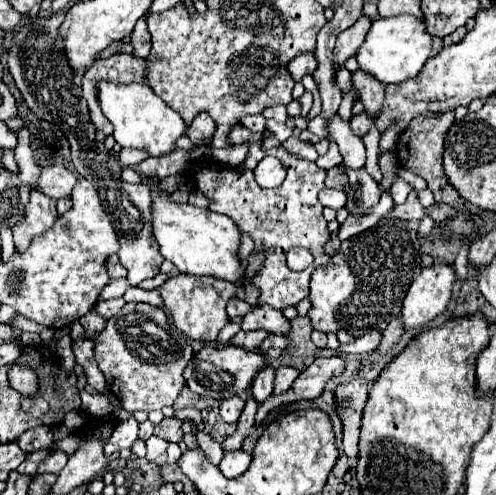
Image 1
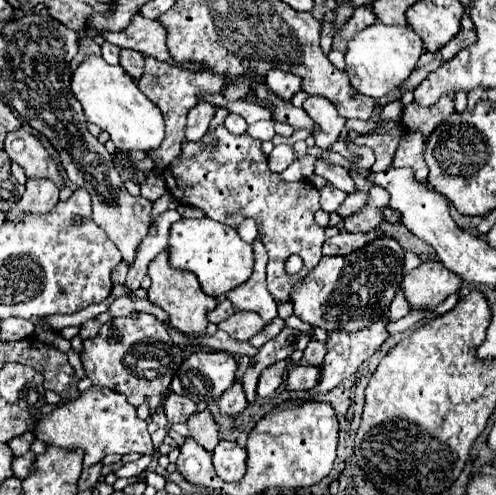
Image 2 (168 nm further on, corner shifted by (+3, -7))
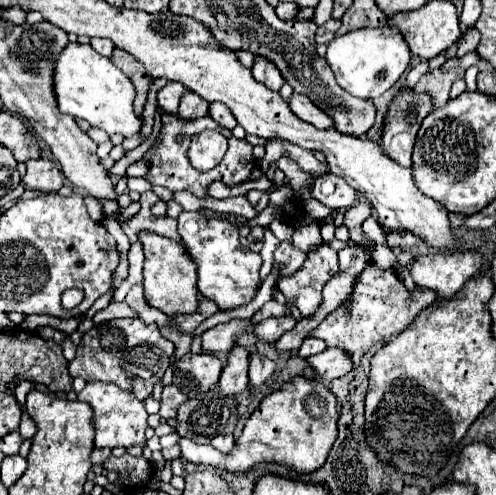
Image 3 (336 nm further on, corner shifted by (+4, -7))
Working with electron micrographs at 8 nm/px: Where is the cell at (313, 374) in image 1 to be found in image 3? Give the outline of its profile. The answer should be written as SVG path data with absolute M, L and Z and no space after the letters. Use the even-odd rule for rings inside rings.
M368 264L362 270L362 274L356 282L356 288L348 300L350 318L344 316L344 308L334 310L312 330L312 336L324 340L326 346L330 346L330 348L336 346L336 348L348 350L348 356L352 358L352 364L356 368L356 364L360 364L362 356L370 348L374 348L380 342L390 340L396 334L400 334L402 330L406 330L416 320L416 316L424 308L428 308L432 302L436 302L434 292L424 290L424 288L416 288L414 294L408 294L406 288L402 286L400 278L392 270L380 270L372 264Z

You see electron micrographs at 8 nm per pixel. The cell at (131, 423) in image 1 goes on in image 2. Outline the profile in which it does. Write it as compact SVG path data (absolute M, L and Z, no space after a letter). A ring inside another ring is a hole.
M129 314L125 318L113 318L101 326L95 338L83 340L81 364L85 376L103 388L117 390L127 396L133 406L149 404L151 414L161 404L161 394L169 388L173 372L183 362L183 350L173 344L167 328L151 314Z

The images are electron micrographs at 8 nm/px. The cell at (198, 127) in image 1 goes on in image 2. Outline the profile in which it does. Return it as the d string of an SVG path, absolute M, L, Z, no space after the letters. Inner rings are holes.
M197 102L189 114L187 114L187 126L185 126L185 138L187 140L199 140L207 130L209 122L215 116L215 106L207 102Z

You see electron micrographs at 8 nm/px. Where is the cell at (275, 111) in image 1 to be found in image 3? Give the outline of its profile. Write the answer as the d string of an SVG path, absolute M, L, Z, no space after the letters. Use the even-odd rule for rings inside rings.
M168 82L160 92L158 92L158 104L160 108L164 108L170 114L178 112L178 102L184 96L184 92L188 92L182 84L176 82Z

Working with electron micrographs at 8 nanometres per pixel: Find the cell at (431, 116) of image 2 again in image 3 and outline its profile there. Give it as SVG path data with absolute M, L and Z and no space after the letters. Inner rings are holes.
M432 70L432 72L428 72L420 78L420 82L412 88L412 92L430 94L432 96L432 106L442 108L450 100L450 88L452 88L454 80L458 80L462 76L464 76L462 70L454 70L454 72Z

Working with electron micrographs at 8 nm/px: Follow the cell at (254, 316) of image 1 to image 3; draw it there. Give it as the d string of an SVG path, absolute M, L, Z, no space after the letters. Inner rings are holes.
M236 318L226 324L218 324L202 334L202 350L206 352L230 352L238 338L252 326L252 320Z

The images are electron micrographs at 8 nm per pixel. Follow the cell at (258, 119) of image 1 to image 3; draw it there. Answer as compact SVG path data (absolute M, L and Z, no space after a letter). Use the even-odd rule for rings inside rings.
M210 104L210 118L228 130L236 126L236 118L232 116L232 112L228 112L228 108L224 108L224 104Z

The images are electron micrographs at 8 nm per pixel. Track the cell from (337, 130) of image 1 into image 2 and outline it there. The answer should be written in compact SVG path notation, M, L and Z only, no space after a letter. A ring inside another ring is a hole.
M307 96L307 100L303 102L303 110L317 124L313 138L319 148L327 148L333 142L337 142L337 138L345 126L345 118L341 118L337 114L337 110L333 108L333 104L329 104L329 100L325 100L321 96Z

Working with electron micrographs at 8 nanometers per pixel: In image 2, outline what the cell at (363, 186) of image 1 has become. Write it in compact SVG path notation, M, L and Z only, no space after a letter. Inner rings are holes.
M317 158L317 160L315 160L315 170L313 170L313 172L315 172L317 176L323 176L327 182L331 182L333 186L341 188L341 190L347 192L347 194L351 194L351 192L355 190L355 184L353 184L353 180L351 180L347 168L339 166L339 164L333 164L333 162L325 160L325 158Z

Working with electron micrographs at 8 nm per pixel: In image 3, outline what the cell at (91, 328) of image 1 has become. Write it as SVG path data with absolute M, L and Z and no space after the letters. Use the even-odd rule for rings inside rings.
M110 302L108 308L96 312L96 316L92 318L94 324L100 324L100 322L108 322L108 320L114 320L114 318L134 318L136 312L132 308L128 308L126 302Z

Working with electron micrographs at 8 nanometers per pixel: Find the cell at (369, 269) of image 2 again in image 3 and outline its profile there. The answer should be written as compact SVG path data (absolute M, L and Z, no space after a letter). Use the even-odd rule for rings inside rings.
M322 244L318 250L310 252L304 268L292 276L278 280L278 290L286 296L290 306L296 306L304 318L314 316L322 304L322 286L338 272L336 252Z

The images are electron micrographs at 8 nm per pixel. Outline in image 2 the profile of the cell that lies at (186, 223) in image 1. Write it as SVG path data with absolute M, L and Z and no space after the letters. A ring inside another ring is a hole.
M181 218L181 222L173 224L169 236L169 254L173 268L195 272L203 292L217 298L245 284L253 272L251 246L239 238L237 230L209 218L201 218L201 220Z

